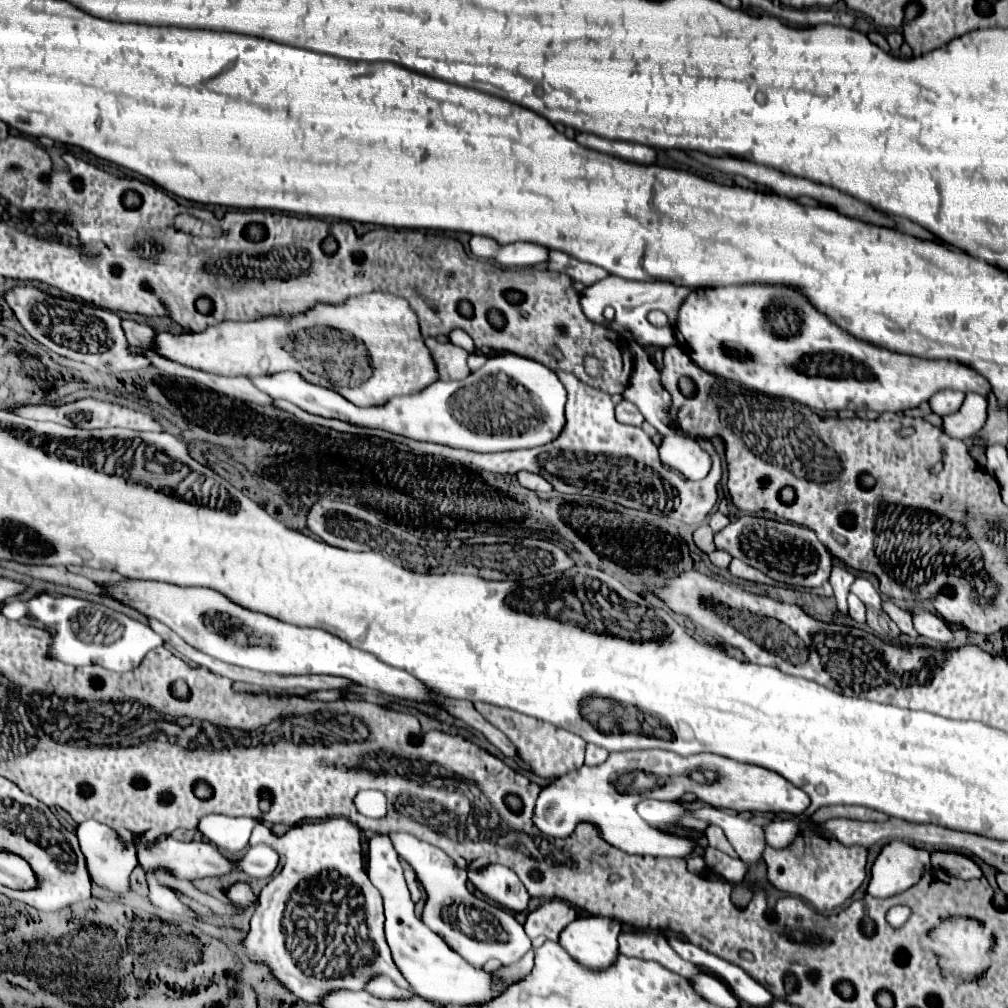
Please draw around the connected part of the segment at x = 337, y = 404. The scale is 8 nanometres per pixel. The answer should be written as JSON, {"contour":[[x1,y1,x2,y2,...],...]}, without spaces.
{"contour":[[516,354,490,356,480,370,472,372,464,380,438,380,418,396,394,398,384,404,384,408,358,408,346,398,328,392,328,388,306,384,306,380,302,380,302,376,294,376,294,372,260,376,254,378,252,384,268,396,288,400,316,416,336,418,362,428,378,428,412,440,424,440,474,452,536,448,554,440,566,422,566,390,556,372,542,366,540,362]]}

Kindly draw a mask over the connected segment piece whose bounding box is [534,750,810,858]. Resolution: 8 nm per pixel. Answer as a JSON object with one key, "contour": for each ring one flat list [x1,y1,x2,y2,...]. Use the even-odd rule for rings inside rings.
{"contour":[[630,750,630,752,614,752,614,754,610,754,608,756,608,760,604,762,604,764,600,764,600,766,594,766,594,768,590,768,590,766,582,766,580,770,574,770,574,772,568,772,566,776,560,776,560,778,556,778,554,782,550,782,548,786,544,786,542,790,540,790,540,796,538,796,538,802,536,802,536,810,534,810,534,824,546,834,546,836,552,836,552,838,566,838,566,836,570,836,572,832,574,832,574,828,580,824,580,822,588,822,588,824,594,824,594,828,598,830,598,836,602,838,602,840,606,840,610,846,614,846,614,848,618,848,618,850,622,850,622,852,626,852,626,854,640,854,640,856,676,856,676,858,684,858,684,856,688,856,694,848,696,848,696,844,694,842,690,842,688,838,682,838,682,836,672,836,672,834,664,834,664,832,658,832,656,828,652,828,652,826,648,826,640,816,638,816,638,812,636,812,636,804,646,796,646,794,656,794,656,792,682,792,682,794,686,794,686,792,692,792,692,794,696,794,702,802,708,802,710,806,714,806,714,808,730,808,730,810,736,810,736,812,744,812,744,810,758,810,758,812,786,812,786,814,802,814,808,806,810,806,810,798,806,796,806,792,802,792,800,788,796,788,794,784,790,784,788,780,784,780,782,776,778,776,776,772,770,772,770,770,766,770,766,768,758,768,758,766,750,766,750,764,738,764,738,762,734,762,734,760,730,760,730,758,722,758,722,756,714,756,714,754,698,754,698,756,688,756,688,758,682,758,682,756,678,756,678,754,674,754,674,752,666,752,666,750],[640,776,646,776,644,780,650,784,650,786,644,786,644,788,640,788,638,790,638,786,642,786,642,784,638,784,636,782,636,778,640,778]]}

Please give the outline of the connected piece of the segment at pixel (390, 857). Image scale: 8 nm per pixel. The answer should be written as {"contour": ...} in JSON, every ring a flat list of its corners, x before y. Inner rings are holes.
{"contour":[[374,834,370,838,368,876,384,898,384,931,386,940,392,948,394,962,398,964,400,972,410,982,410,986,416,990,416,994,440,1004,484,1006,490,1000,502,996,502,992,506,992,508,986,520,980,520,978,496,978,492,972,472,966,460,954,450,950,450,946,446,946,440,940,440,936,436,936,422,920,416,918,414,902,410,900,410,892,402,874,398,854,394,852,390,838,384,834]]}

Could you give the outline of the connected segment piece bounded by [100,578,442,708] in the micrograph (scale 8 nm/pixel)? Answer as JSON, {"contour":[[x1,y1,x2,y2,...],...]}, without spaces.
{"contour":[[124,578,114,584,100,584,102,590,118,600,124,606,138,610,140,614,154,618,174,630,186,644,192,648,242,668,252,668,258,672,272,674,328,674,342,676,352,680,354,684,378,690,382,694,410,700,416,704,428,704,434,708,442,708,440,694,418,678,410,676,404,670,392,668,380,662,376,656,352,648,338,636,332,636,318,628,300,628,294,624,286,624,282,620,270,618,260,612,246,610,224,594,210,588,182,588,166,582,150,582,150,580,130,580]]}

